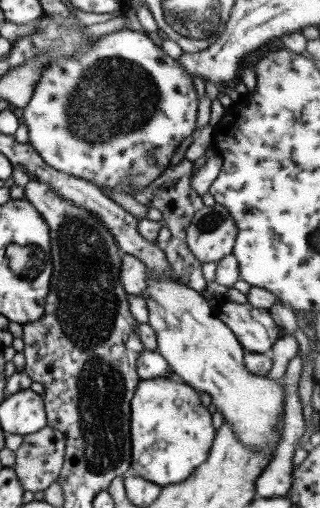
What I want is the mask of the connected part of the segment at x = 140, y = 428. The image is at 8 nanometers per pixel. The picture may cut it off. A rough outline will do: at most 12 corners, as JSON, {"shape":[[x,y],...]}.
{"shape":[[172,373],[139,380],[130,472],[162,488],[204,464],[215,430]]}

